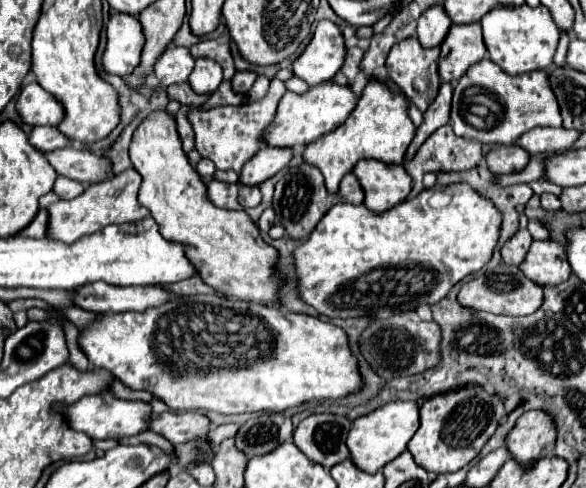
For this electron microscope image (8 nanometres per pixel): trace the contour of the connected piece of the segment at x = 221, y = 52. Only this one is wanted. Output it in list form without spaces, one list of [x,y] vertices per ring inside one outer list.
[[[218,38],[218,40],[204,40],[198,42],[190,48],[190,54],[194,60],[198,58],[210,58],[214,62],[218,62],[224,70],[224,80],[232,80],[234,76],[234,60],[230,54],[230,44],[226,38]]]

